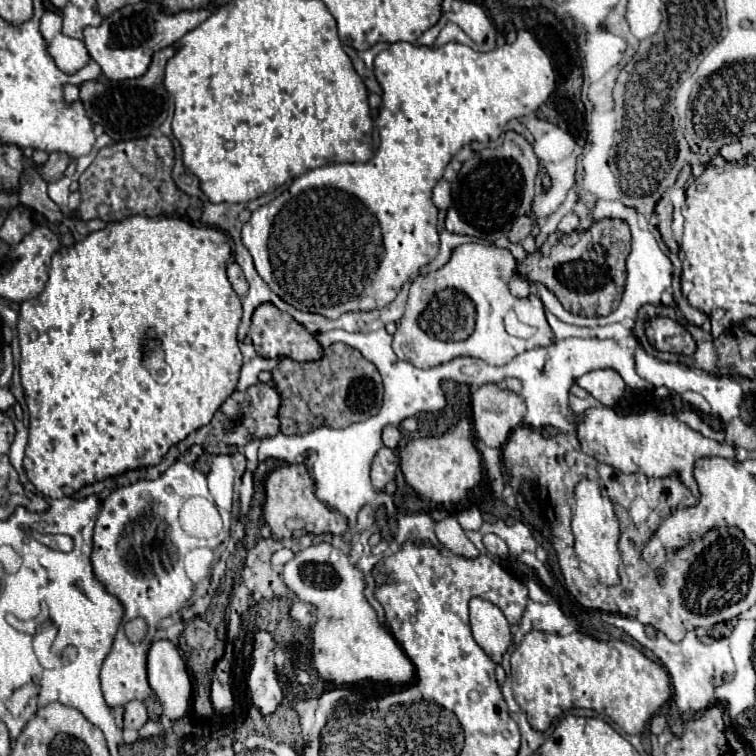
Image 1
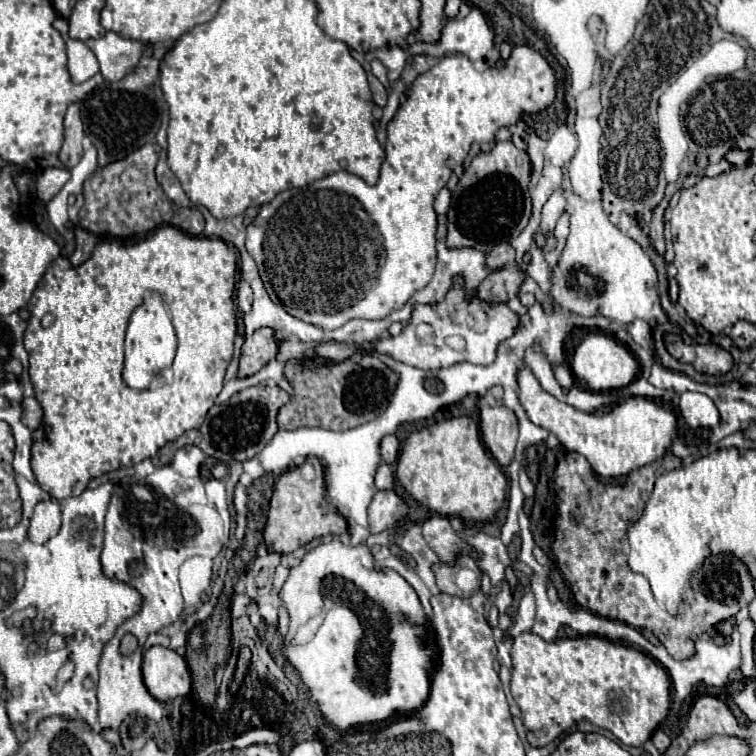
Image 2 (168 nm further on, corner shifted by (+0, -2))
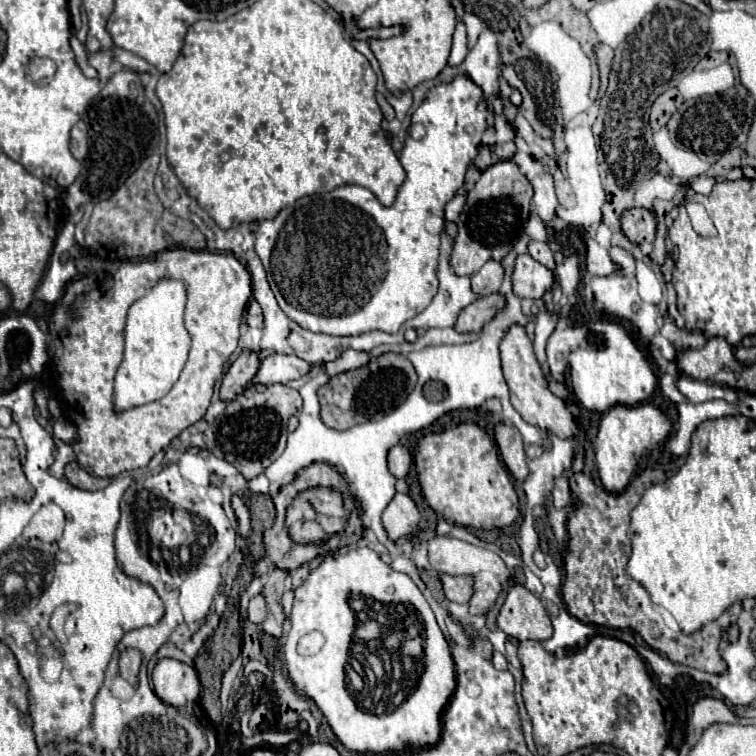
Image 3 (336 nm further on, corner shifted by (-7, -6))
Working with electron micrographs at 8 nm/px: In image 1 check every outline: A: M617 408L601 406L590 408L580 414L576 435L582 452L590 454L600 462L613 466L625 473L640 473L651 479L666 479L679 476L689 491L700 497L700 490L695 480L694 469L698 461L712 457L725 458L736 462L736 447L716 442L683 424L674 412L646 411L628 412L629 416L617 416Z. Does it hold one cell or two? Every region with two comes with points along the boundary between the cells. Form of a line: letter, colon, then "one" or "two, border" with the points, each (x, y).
A: one

